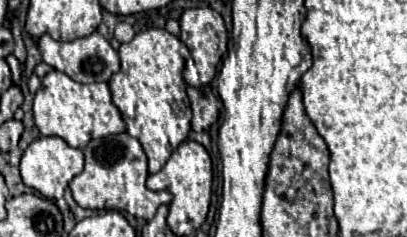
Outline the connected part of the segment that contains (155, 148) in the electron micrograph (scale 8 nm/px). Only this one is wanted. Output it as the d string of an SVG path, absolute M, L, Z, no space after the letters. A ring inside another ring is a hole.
M150 28L136 34L128 44L122 44L118 52L122 68L108 80L112 102L120 110L122 120L128 126L128 134L142 144L148 156L150 174L156 174L162 170L174 148L178 148L178 144L182 144L190 132L190 102L186 96L186 82L182 78L190 52L186 52L182 40L160 28ZM176 100L184 104L184 112L174 112L172 102Z

